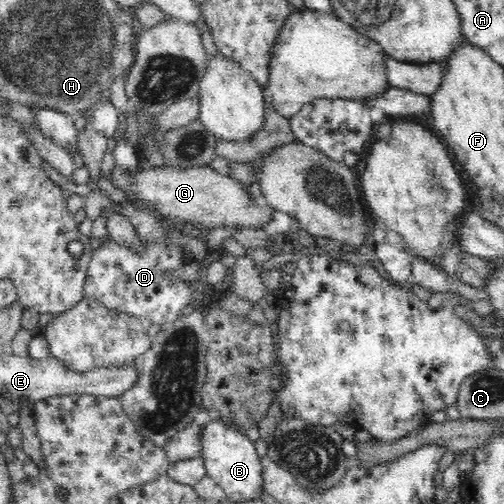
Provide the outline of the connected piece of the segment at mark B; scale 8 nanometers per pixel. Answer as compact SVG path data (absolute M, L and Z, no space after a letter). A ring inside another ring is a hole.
M210 420L200 426L200 458L204 460L206 475L208 475L216 484L219 484L225 492L225 498L236 502L244 500L256 500L262 496L262 463L260 456L256 454L254 442L248 439L245 432L232 427L222 420Z

